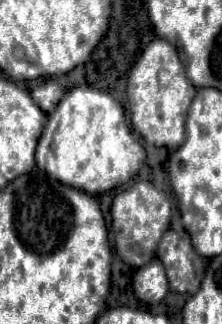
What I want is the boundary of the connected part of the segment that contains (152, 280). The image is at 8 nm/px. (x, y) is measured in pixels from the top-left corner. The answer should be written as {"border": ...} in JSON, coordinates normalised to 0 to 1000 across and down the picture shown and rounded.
{"border":[[[694,799],[667,818],[631,824],[595,861],[604,910],[640,935],[721,935],[757,904],[757,861],[739,849],[739,818]]]}

